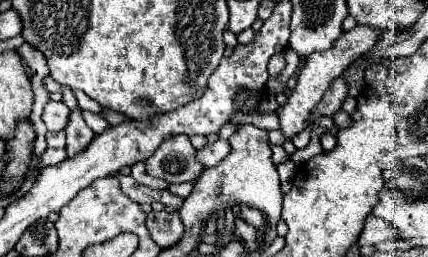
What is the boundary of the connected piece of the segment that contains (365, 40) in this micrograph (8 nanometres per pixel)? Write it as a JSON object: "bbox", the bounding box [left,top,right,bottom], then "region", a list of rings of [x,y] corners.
{"bbox":[277,24,381,138],"region":[[[357,24],[353,30],[341,34],[329,50],[315,52],[315,54],[307,56],[307,64],[305,64],[305,68],[303,68],[301,74],[299,74],[299,80],[297,80],[295,90],[291,92],[287,104],[277,110],[279,120],[281,120],[281,130],[283,130],[283,134],[285,134],[287,138],[293,138],[295,134],[299,134],[299,132],[307,126],[307,118],[309,118],[311,110],[319,104],[319,100],[323,98],[323,94],[325,94],[325,90],[329,88],[329,84],[331,84],[335,78],[339,78],[339,76],[347,70],[349,64],[353,64],[357,58],[361,58],[363,54],[367,54],[367,52],[377,44],[379,36],[381,36],[379,30],[367,28],[365,24]]]}

